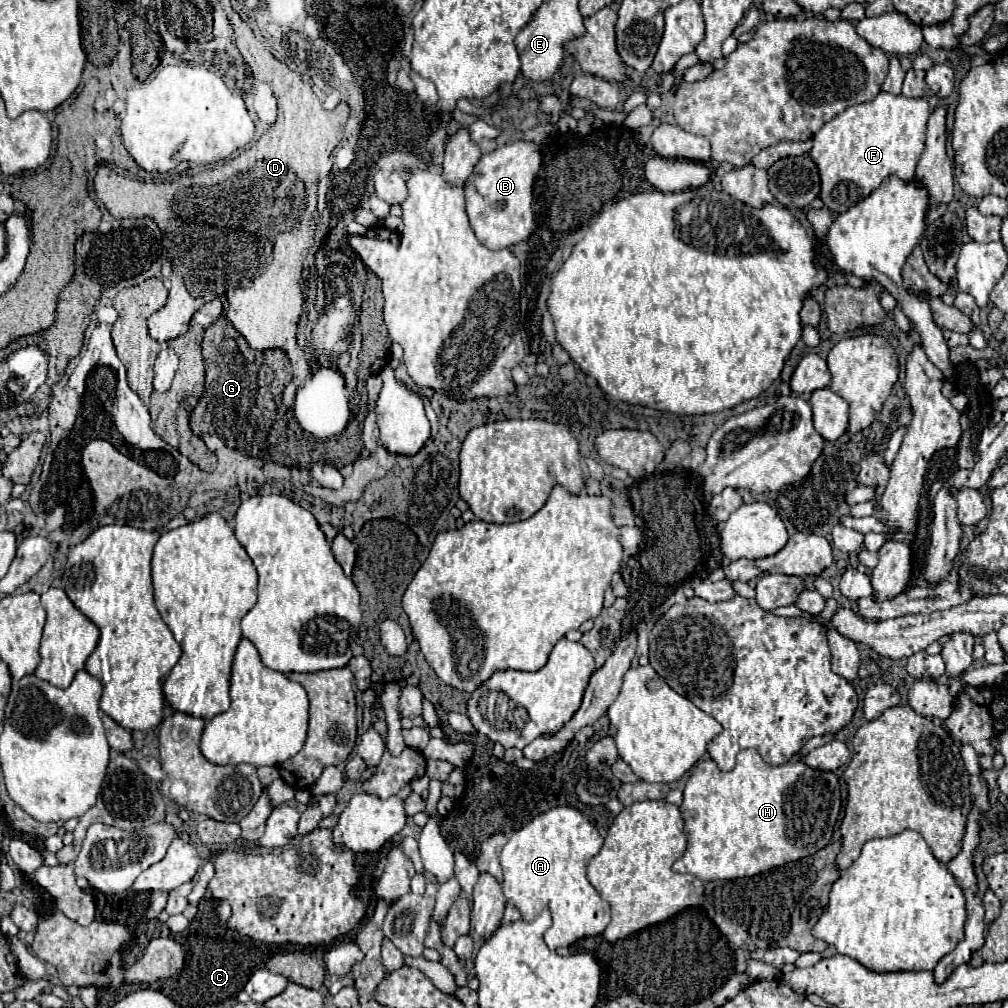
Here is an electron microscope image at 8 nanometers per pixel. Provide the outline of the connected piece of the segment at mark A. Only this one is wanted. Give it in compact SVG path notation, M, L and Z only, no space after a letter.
M553 807L541 815L537 815L533 821L529 821L525 827L515 831L507 845L501 851L501 867L503 867L503 893L511 905L519 909L523 919L533 919L543 907L549 907L553 925L545 931L545 943L549 949L567 947L575 943L581 937L599 935L605 931L605 927L611 921L609 905L601 899L597 889L587 879L587 863L601 851L603 837L595 829L595 825L589 823L577 809L573 807Z

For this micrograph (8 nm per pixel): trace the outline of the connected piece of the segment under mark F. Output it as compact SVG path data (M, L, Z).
M881 91L873 101L847 107L841 115L825 123L821 131L813 135L813 149L809 151L821 175L819 197L823 199L823 203L831 211L843 213L853 205L857 205L859 201L863 201L867 195L871 195L871 191L875 191L889 175L895 175L905 183L909 183L915 175L915 165L925 149L925 131L927 131L929 115L931 115L931 107L925 99L907 99L903 95L891 95Z

